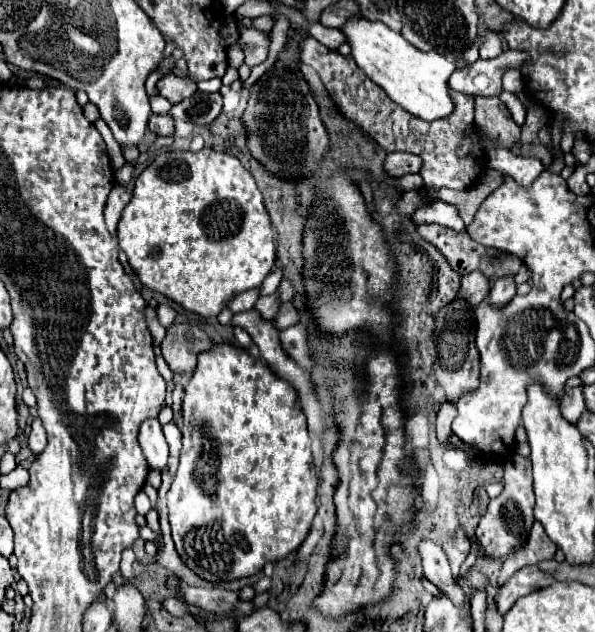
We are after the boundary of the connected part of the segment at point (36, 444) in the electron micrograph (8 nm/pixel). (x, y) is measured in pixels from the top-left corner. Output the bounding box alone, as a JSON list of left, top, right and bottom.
[28,418,46,454]

